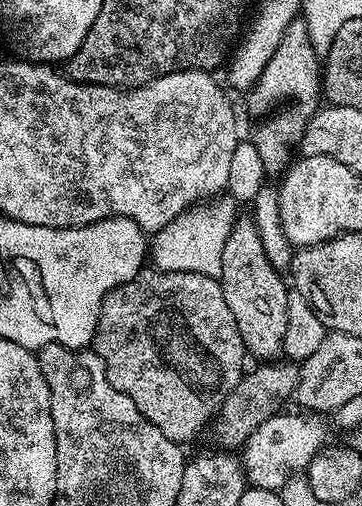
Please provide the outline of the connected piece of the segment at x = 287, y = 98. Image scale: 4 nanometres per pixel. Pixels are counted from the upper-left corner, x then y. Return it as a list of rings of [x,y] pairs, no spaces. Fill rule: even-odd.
[[[295,17],[289,22],[287,33],[283,33],[283,41],[279,41],[275,53],[271,53],[271,61],[267,61],[267,69],[263,69],[258,77],[253,93],[253,107],[257,111],[298,107],[304,113],[309,113],[318,106],[317,98],[320,100],[323,95],[323,63],[315,45],[311,45],[304,18]]]

